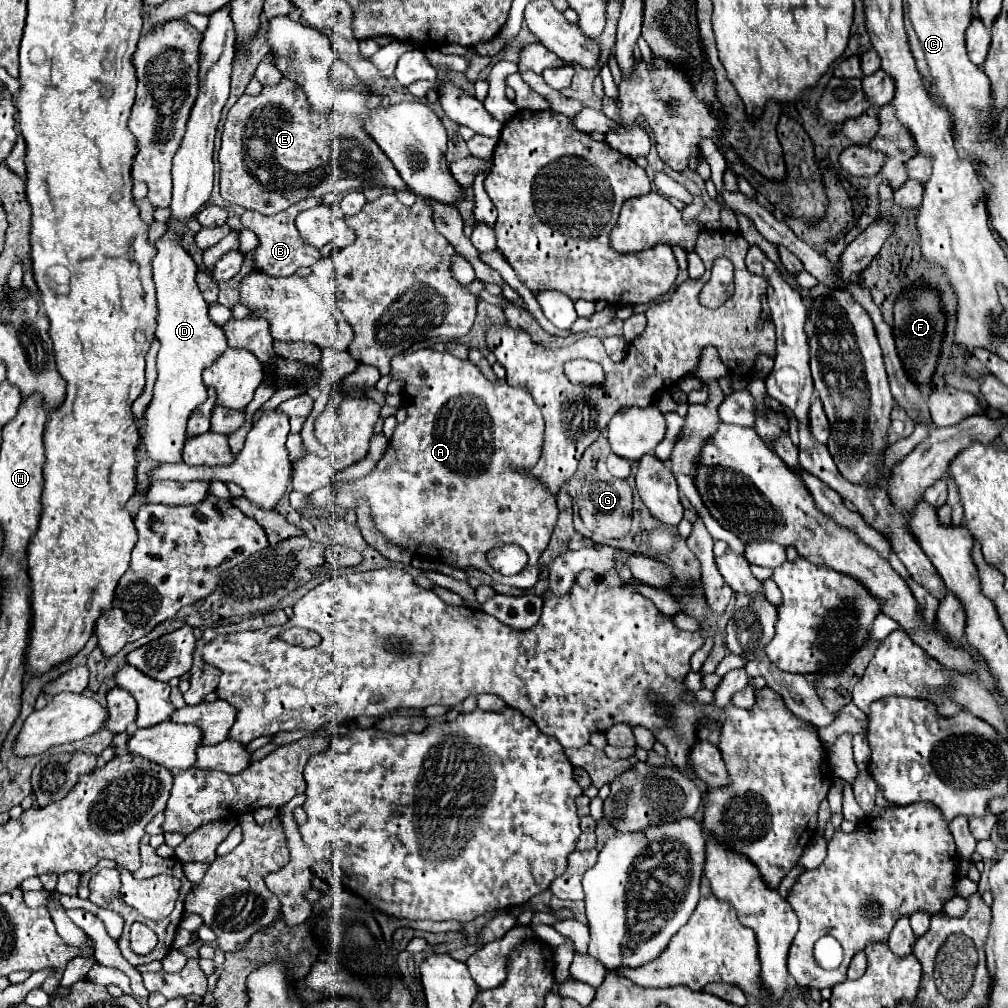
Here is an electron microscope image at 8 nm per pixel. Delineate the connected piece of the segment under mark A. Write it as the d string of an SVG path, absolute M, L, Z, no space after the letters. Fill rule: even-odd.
M418 349L410 355L400 353L392 357L388 375L404 381L402 407L408 411L406 421L398 423L384 457L370 475L352 483L344 483L342 487L328 485L314 491L310 501L318 507L318 511L306 515L318 519L326 519L330 515L344 519L346 509L354 507L354 501L362 497L372 505L374 525L378 531L382 531L390 541L404 545L406 551L414 555L430 555L458 569L476 567L498 583L516 589L532 589L540 575L540 555L548 547L558 521L556 497L552 497L530 475L514 473L510 469L510 463L530 469L542 453L544 419L532 395L524 387L512 387L506 381L486 379L482 371L468 359L462 361L450 353L438 353L434 349ZM502 543L520 545L528 553L528 565L514 577L504 577L486 561L486 553Z

